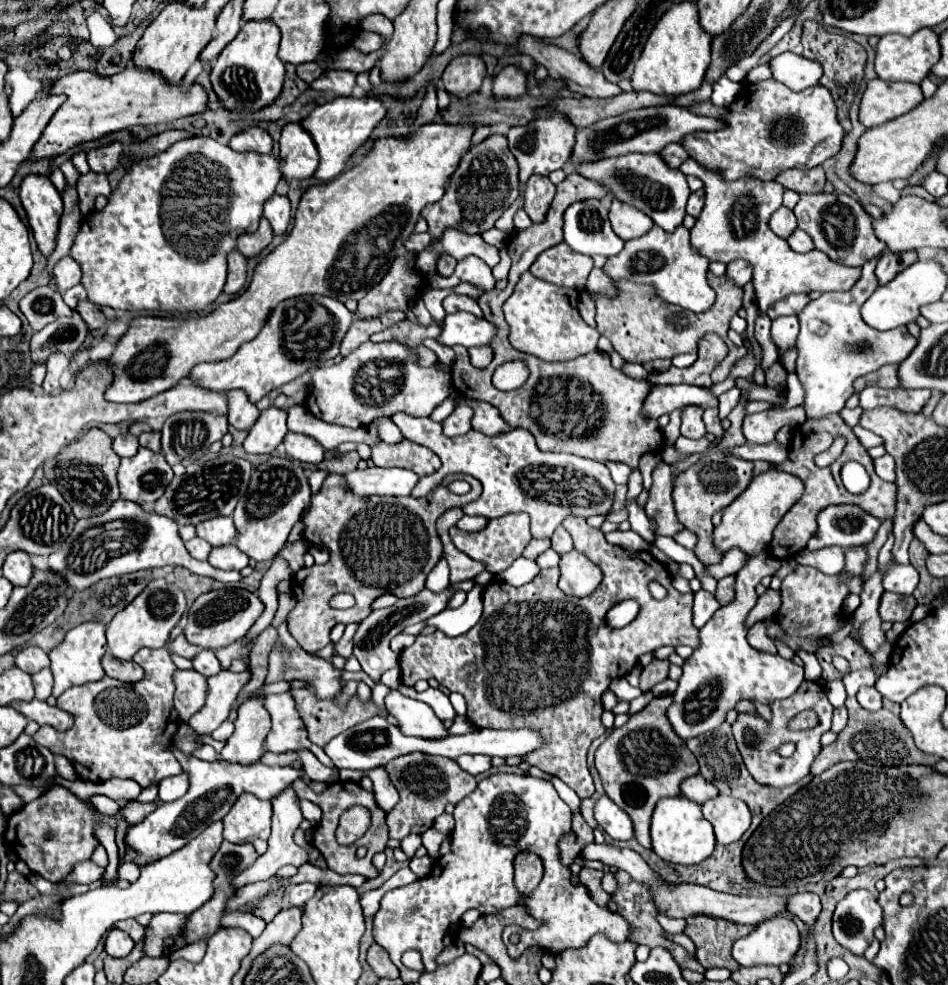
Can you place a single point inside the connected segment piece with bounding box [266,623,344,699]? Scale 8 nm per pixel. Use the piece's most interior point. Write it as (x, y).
(291, 662)

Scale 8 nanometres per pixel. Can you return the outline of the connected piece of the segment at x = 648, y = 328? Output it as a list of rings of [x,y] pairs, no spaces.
[[[708,271],[706,279],[708,279],[708,285],[716,291],[716,301],[708,311],[700,315],[680,309],[676,305],[668,305],[656,295],[656,289],[652,285],[642,285],[634,281],[624,281],[624,279],[614,281],[618,289],[616,297],[606,297],[602,293],[586,291],[594,299],[594,305],[596,305],[596,323],[598,323],[596,329],[600,335],[606,335],[612,341],[614,349],[618,351],[622,359],[634,361],[634,363],[648,363],[654,359],[672,359],[680,353],[694,353],[698,339],[702,335],[718,333],[730,349],[726,359],[711,373],[712,383],[720,383],[728,377],[730,365],[736,359],[746,355],[746,347],[736,347],[727,336],[730,320],[742,307],[742,289],[726,275],[718,277]]]

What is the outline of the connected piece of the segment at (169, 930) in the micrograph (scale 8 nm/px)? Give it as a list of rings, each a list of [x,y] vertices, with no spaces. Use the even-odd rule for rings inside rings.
[[[158,913],[152,917],[150,925],[146,927],[146,941],[144,951],[150,957],[160,957],[164,939],[166,937],[178,937],[186,929],[186,917],[190,915],[170,915],[170,913]]]

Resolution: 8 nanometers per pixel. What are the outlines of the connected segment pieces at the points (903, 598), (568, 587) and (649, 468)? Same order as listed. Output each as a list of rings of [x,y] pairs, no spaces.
[[[884,593],[880,601],[880,617],[882,621],[908,621],[912,609],[916,607],[916,599],[912,595],[896,595]]]
[[[568,551],[562,555],[560,571],[560,589],[574,597],[590,595],[602,581],[600,567],[578,551]]]
[[[659,452],[645,453],[639,461],[639,470],[643,478],[643,487],[649,490],[652,485],[652,472],[661,461]]]

